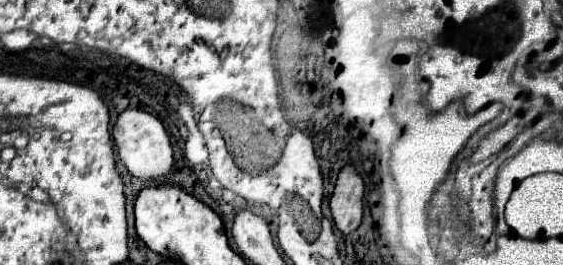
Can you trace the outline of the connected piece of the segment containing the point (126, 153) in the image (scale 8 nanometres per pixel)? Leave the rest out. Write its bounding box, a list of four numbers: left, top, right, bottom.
[112,108,174,182]

